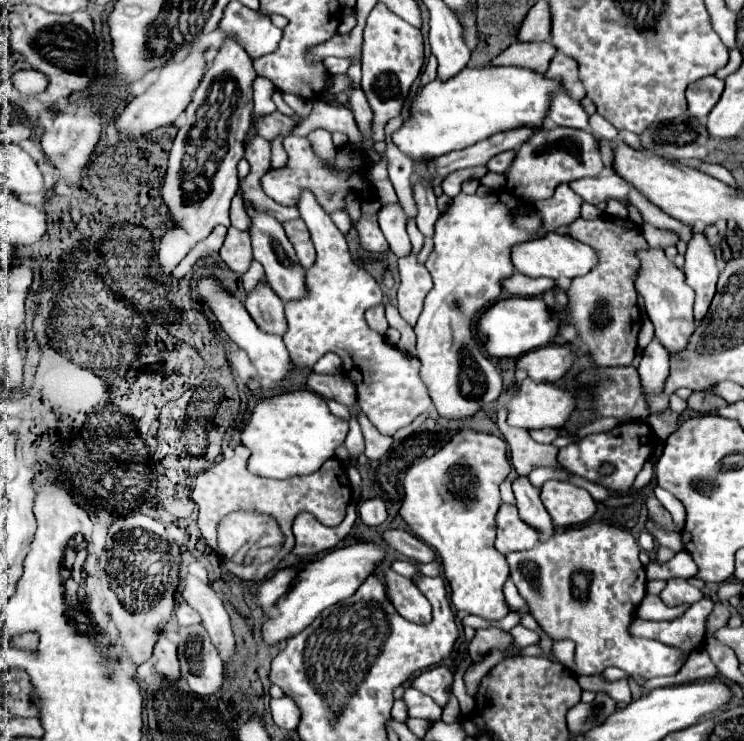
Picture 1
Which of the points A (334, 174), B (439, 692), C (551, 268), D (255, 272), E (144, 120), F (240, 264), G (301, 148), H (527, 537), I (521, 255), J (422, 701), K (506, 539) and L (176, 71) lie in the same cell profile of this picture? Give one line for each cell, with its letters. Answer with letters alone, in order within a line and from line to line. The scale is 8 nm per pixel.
A G
B
C I
D
E L
F
H K
J

